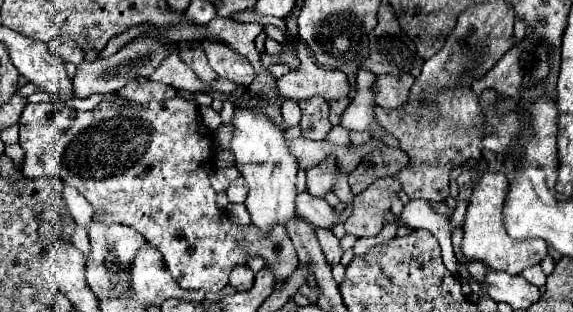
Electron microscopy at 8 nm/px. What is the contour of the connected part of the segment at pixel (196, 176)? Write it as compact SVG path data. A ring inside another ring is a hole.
M182 96L148 104L100 102L88 112L72 110L54 100L26 104L18 126L20 146L24 150L22 174L26 178L62 178L74 186L94 210L104 210L104 222L126 224L146 236L146 240L162 252L166 268L182 288L220 292L228 284L230 272L236 266L244 266L250 256L264 258L276 282L284 282L296 270L298 256L284 226L276 224L270 232L262 232L252 224L234 224L224 210L218 210L216 192L208 180L208 170L214 166L212 132L204 126L198 108Z

